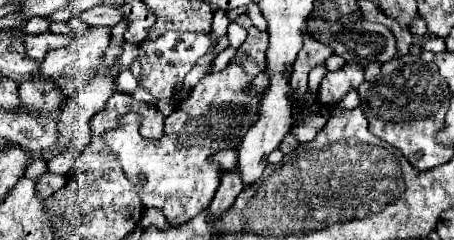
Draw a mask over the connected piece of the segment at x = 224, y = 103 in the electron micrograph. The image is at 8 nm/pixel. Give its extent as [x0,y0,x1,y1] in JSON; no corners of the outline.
[102,26,268,224]

